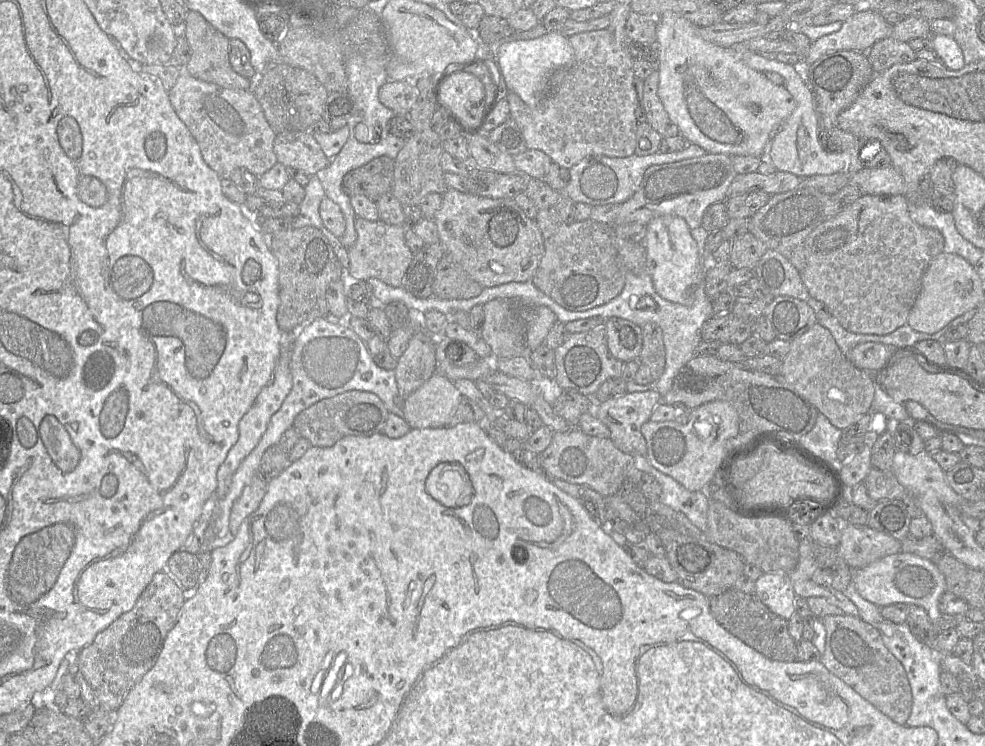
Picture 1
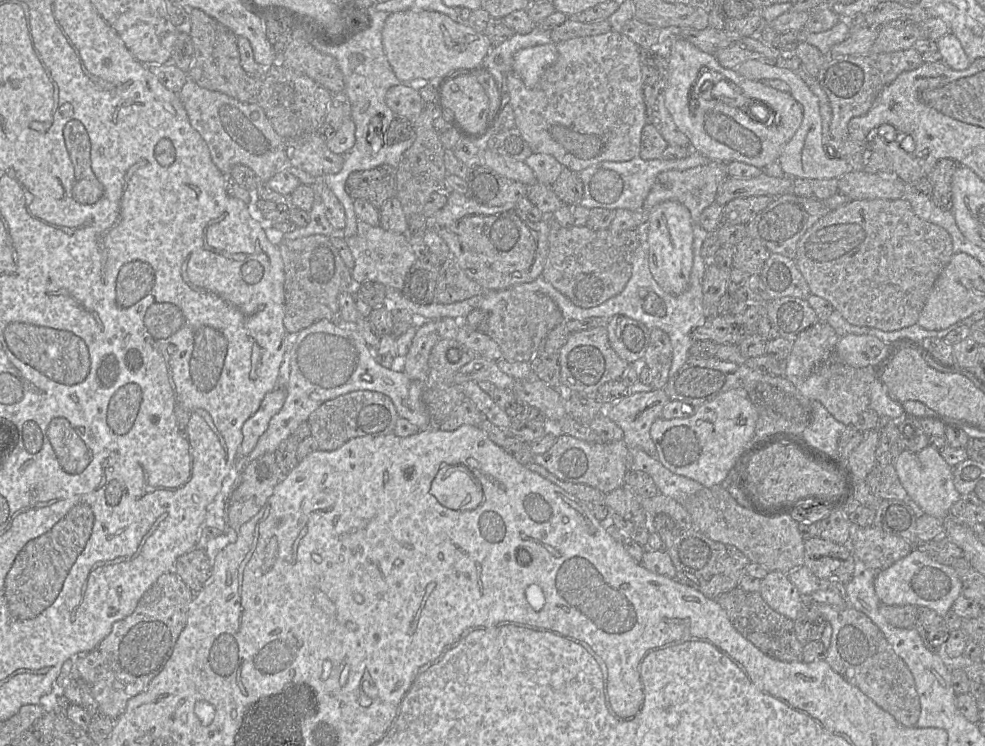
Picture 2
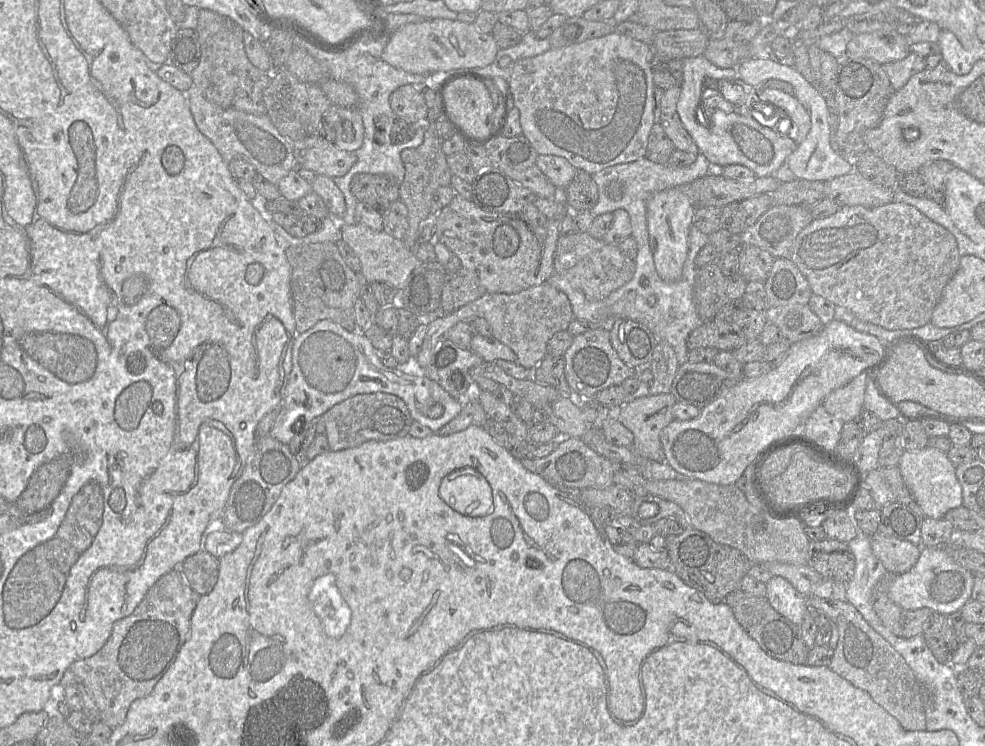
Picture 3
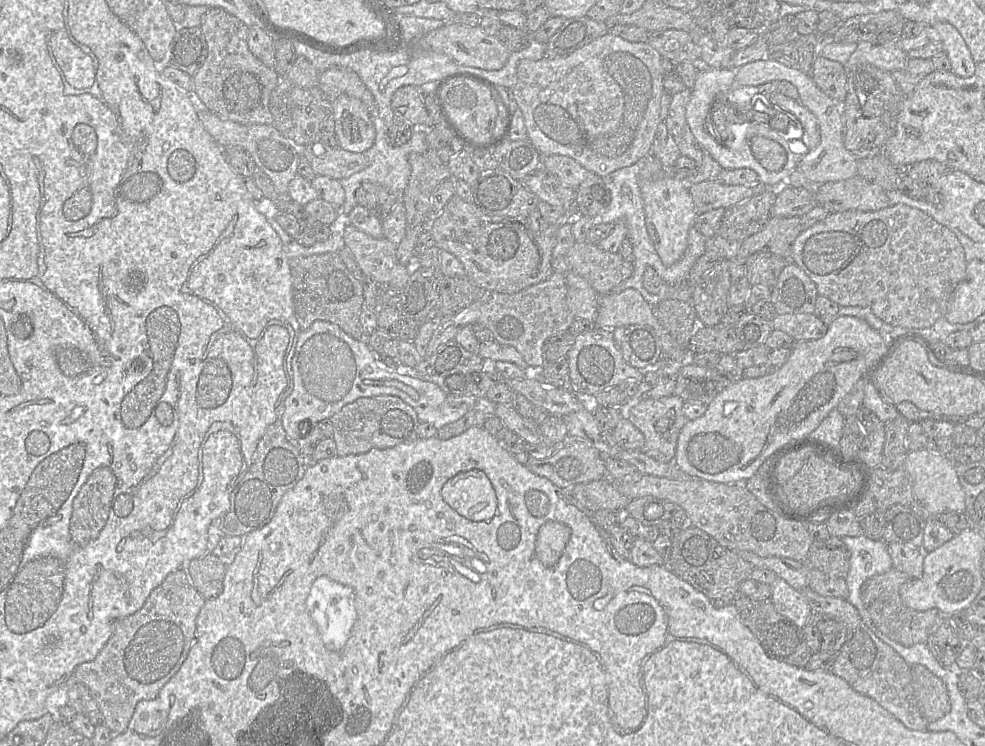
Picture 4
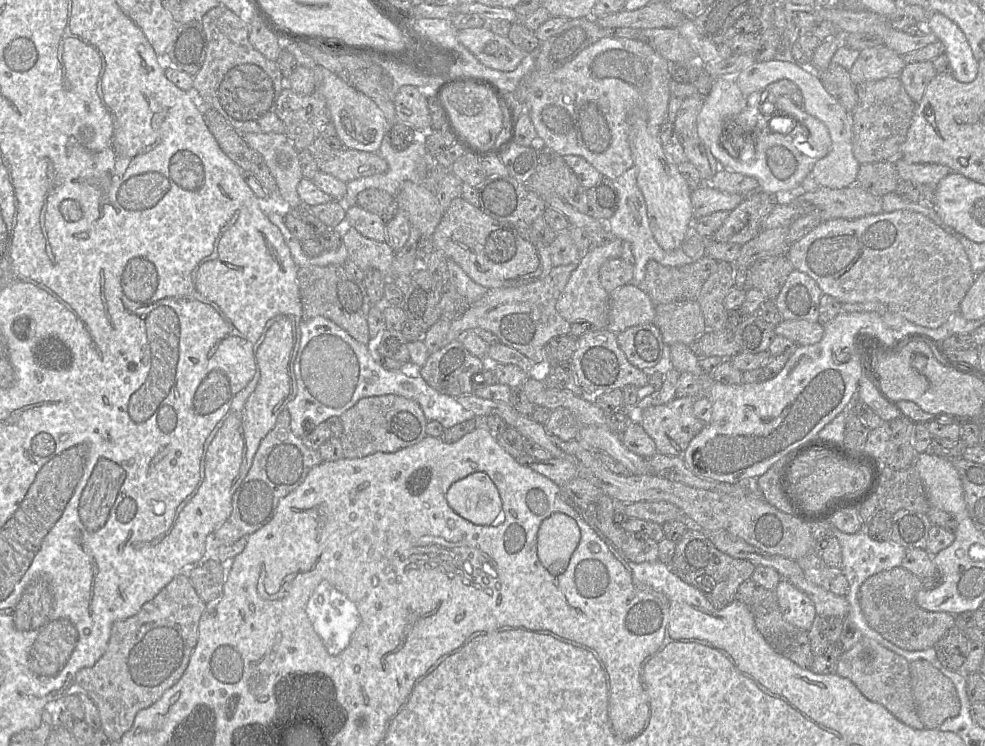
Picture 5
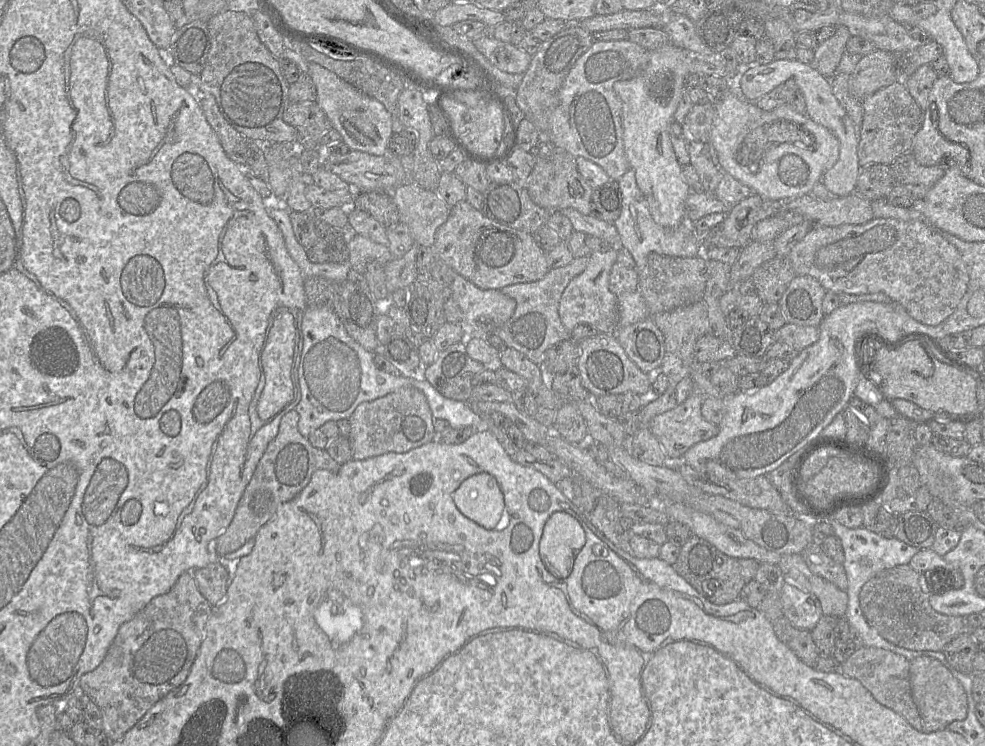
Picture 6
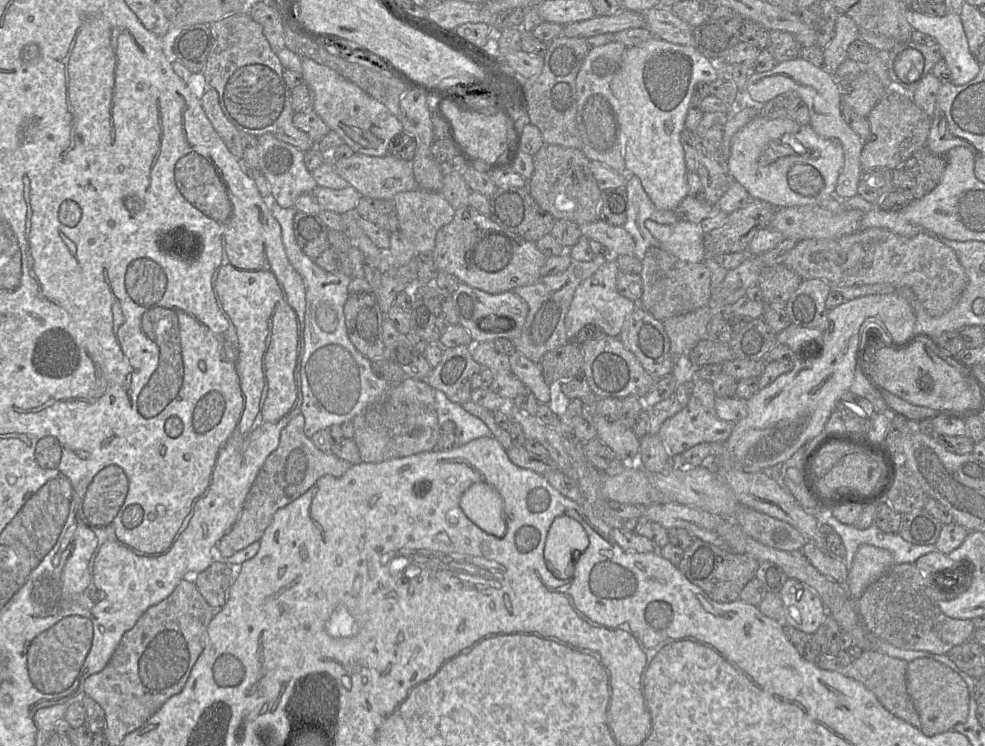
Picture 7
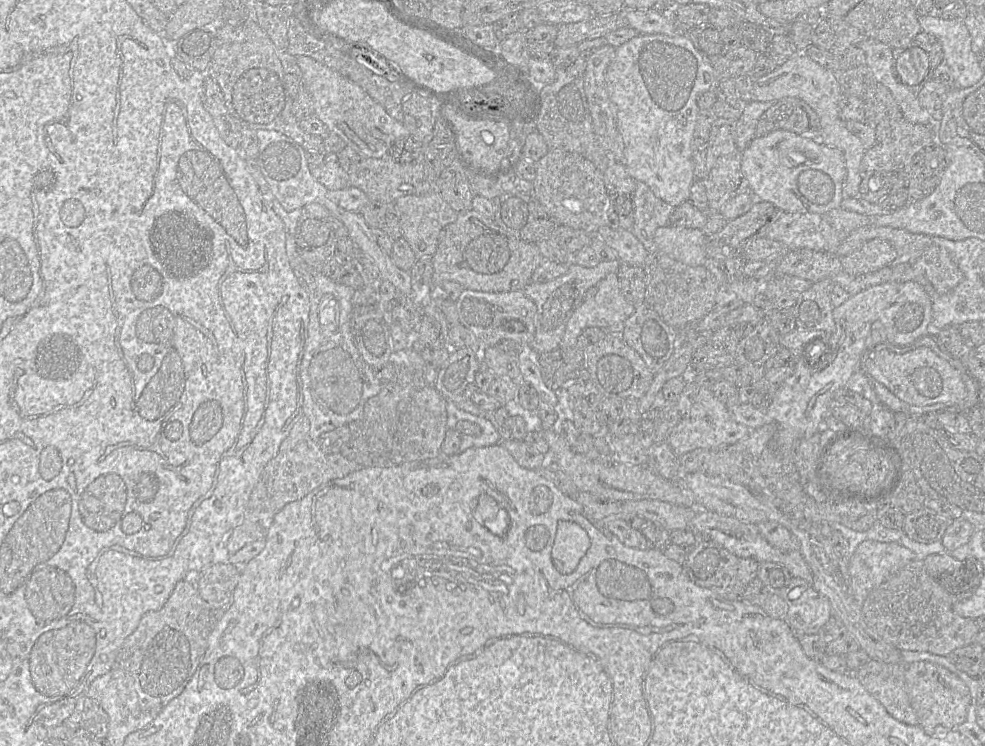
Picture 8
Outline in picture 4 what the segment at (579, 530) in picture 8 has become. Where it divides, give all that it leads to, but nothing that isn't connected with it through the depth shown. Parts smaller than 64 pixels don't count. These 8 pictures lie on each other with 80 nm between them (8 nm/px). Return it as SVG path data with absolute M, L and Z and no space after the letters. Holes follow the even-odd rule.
M548 521L539 529L535 554L544 567L555 566L570 539L571 530L563 523Z

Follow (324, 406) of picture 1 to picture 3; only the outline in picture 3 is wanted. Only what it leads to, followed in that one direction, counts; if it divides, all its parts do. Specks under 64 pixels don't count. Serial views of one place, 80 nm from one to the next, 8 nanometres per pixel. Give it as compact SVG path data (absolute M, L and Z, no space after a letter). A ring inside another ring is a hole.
M366 393L350 397L330 408L321 416L330 451L353 448L370 440L387 441L409 434L413 422L406 403L399 397L384 393Z

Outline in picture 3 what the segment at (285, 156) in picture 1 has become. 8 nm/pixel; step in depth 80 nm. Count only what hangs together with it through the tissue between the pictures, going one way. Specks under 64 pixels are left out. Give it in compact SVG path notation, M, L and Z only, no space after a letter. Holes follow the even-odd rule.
M317 135L292 143L296 165L313 171L317 176L342 177L357 161L355 152L340 150Z

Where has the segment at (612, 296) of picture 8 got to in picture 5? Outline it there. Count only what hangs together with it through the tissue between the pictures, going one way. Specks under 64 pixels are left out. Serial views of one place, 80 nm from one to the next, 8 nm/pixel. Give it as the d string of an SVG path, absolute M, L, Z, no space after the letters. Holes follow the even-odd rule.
M614 238L606 245L592 248L583 254L576 269L559 297L556 309L558 313L570 324L576 322L587 322L597 330L607 329L610 312L610 294L602 287L599 280L599 270L608 260L620 258L623 241Z

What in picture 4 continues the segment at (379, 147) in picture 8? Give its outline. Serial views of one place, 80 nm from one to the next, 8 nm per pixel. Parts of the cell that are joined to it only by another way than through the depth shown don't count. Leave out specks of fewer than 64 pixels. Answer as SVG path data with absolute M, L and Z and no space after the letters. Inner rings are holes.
M341 94L331 102L338 146L354 153L364 153L375 141L375 127L370 109L359 99Z

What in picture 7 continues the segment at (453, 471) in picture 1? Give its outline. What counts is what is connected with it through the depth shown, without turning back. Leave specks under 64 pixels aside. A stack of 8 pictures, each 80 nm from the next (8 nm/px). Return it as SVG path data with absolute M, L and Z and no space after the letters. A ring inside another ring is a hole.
M486 483L472 485L461 498L467 516L479 528L497 537L503 537L507 520L503 500L492 486Z

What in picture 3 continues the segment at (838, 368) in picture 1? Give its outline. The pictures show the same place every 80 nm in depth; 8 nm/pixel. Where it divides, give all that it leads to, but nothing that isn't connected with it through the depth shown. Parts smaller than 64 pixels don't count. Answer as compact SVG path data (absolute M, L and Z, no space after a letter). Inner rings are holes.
M863 371L844 386L831 391L821 405L830 415L844 423L855 421L863 409L867 381Z

